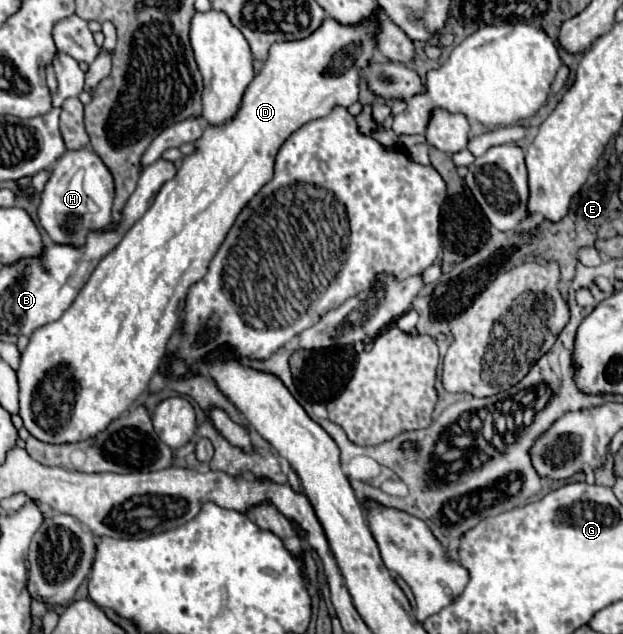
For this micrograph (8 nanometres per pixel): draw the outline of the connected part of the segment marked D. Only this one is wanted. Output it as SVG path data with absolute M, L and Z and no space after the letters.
M326 18L322 20L322 24L318 26L318 32L312 32L310 36L306 36L306 40L284 40L284 42L274 42L270 46L270 52L268 52L268 58L266 62L262 64L262 70L252 78L252 82L248 84L244 96L242 96L242 104L238 108L238 112L234 114L232 120L228 120L226 124L222 126L214 126L214 124L204 124L204 132L202 136L194 142L194 152L184 156L182 160L182 166L178 168L176 176L166 182L160 192L156 194L152 206L146 210L146 214L124 234L124 238L120 240L120 244L110 252L106 254L100 264L94 268L90 280L86 282L86 286L80 290L78 298L74 300L74 304L54 322L50 324L44 324L42 328L36 328L30 336L30 342L26 346L24 352L22 352L22 358L20 358L20 368L18 368L18 384L20 384L20 418L24 420L24 426L26 430L42 440L42 442L50 442L50 444L64 444L64 442L78 442L78 440L86 440L90 436L96 436L98 432L106 430L108 424L112 420L116 420L122 412L126 412L148 388L150 384L150 378L158 372L158 366L166 354L166 344L170 340L170 336L174 334L174 330L178 328L178 322L182 318L182 310L184 310L184 300L186 300L186 294L188 294L188 288L200 280L204 274L206 274L206 268L208 268L208 262L212 260L212 256L216 254L216 250L220 248L222 240L226 238L228 230L232 228L234 220L238 218L240 210L258 194L258 190L272 180L272 174L274 174L274 158L276 158L276 152L278 148L284 144L284 140L296 132L302 124L310 122L310 120L316 120L316 118L322 118L322 116L328 116L330 110L334 106L350 106L354 102L358 102L358 92L360 92L360 70L370 64L370 60L374 58L374 52L376 52L376 44L378 44L378 22L374 22L374 18L370 20L362 20L358 24L342 24L334 18Z

